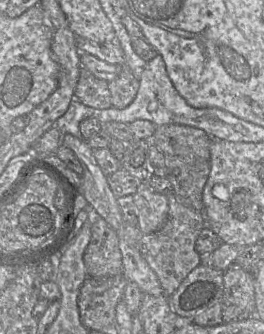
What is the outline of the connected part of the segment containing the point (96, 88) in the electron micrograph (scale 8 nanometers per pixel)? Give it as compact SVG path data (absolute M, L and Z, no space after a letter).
M81 64L78 82L74 90L74 98L93 109L102 110L112 107L108 82L96 78Z

